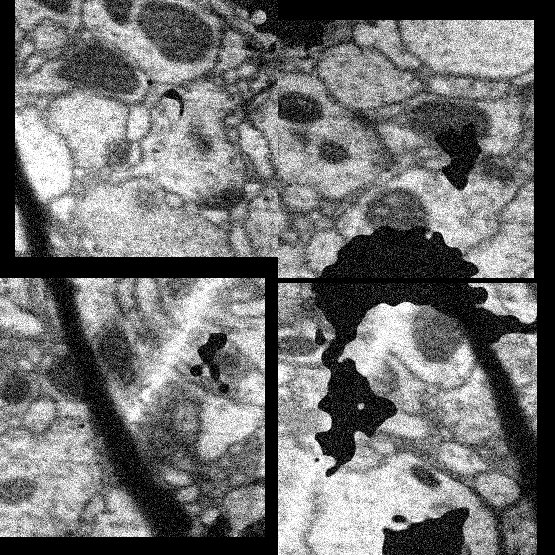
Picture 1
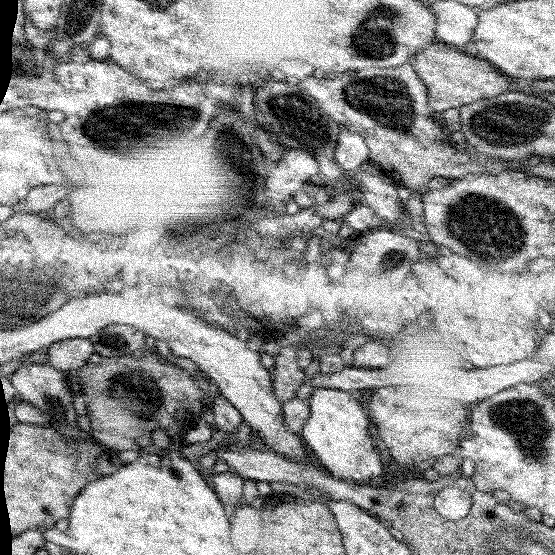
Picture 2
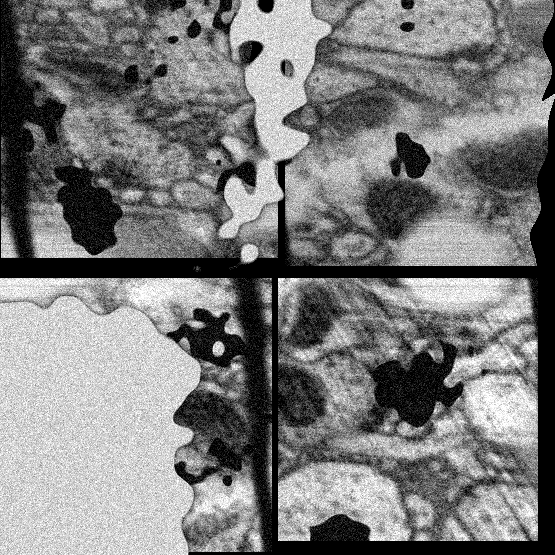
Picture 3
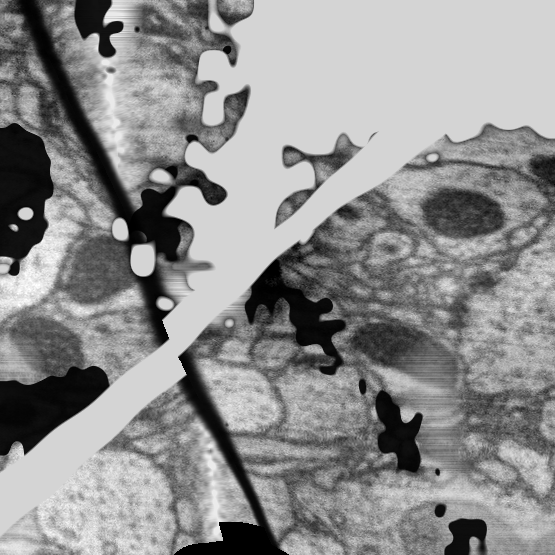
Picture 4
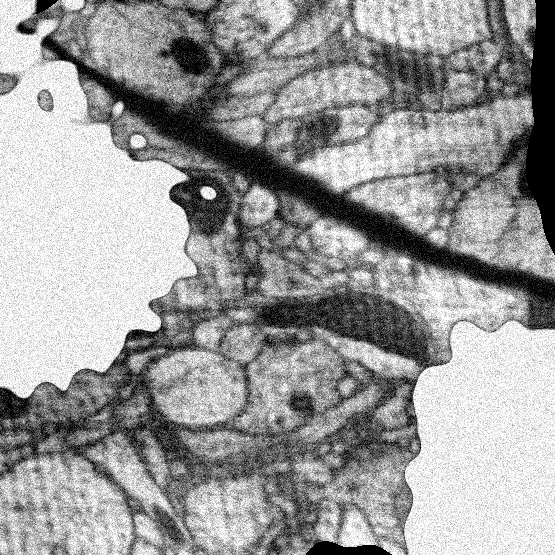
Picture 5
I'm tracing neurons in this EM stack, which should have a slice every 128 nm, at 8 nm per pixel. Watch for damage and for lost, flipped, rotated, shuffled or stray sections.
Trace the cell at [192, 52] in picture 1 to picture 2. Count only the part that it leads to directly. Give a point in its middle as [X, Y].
[487, 335]

